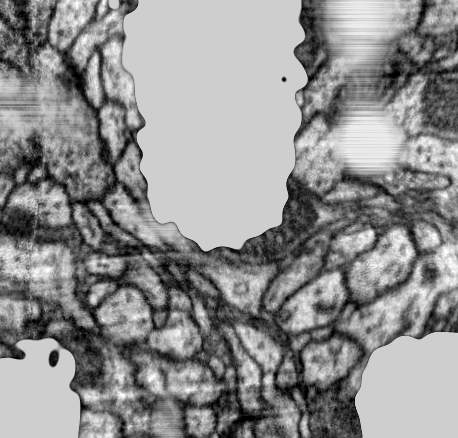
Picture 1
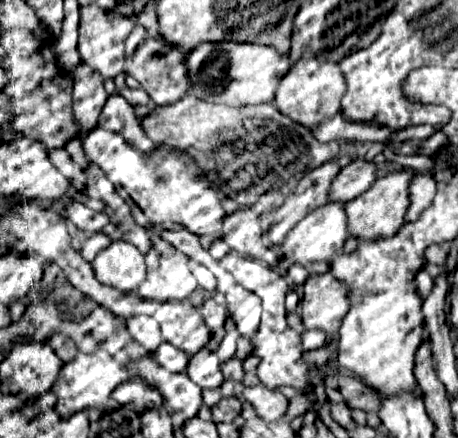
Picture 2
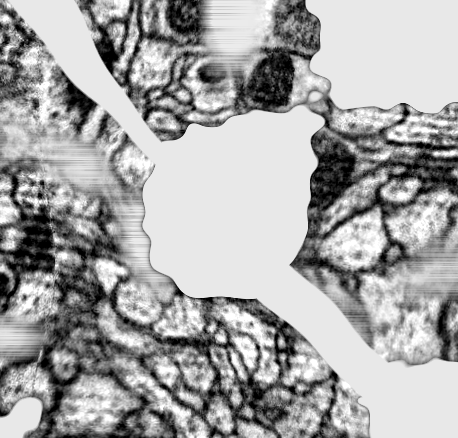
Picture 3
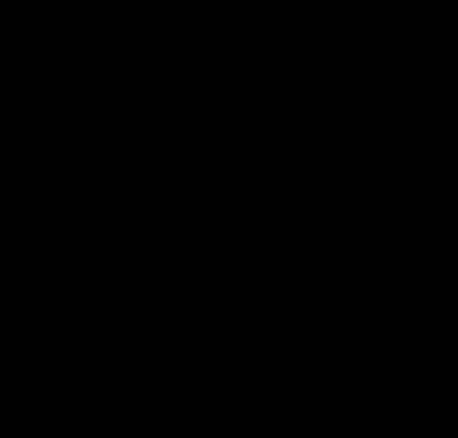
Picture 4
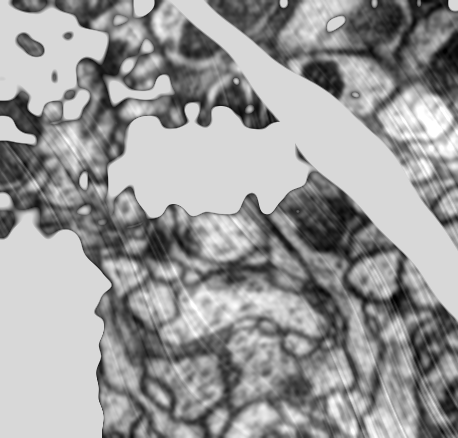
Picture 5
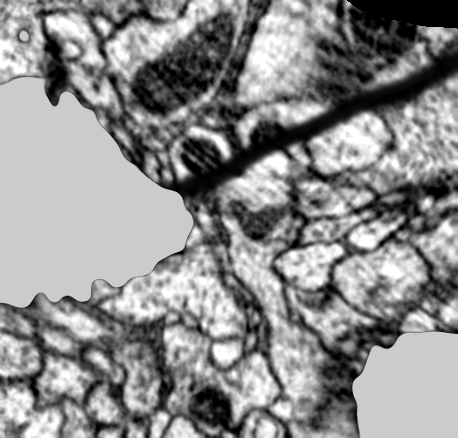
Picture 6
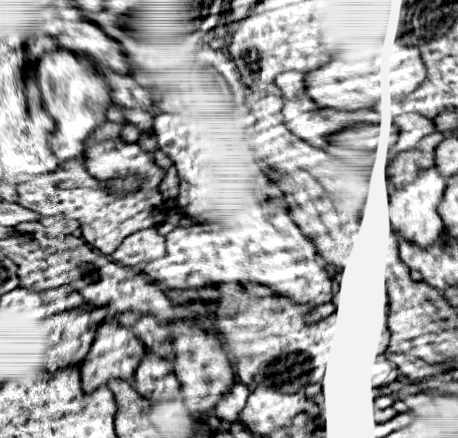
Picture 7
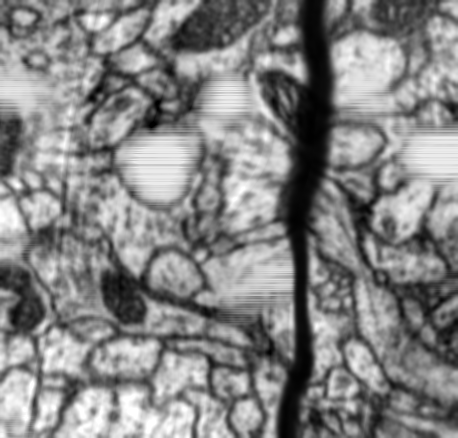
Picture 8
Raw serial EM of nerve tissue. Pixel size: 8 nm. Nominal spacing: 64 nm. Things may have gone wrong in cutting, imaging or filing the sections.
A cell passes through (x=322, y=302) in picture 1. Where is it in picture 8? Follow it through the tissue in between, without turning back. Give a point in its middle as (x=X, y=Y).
(x=398, y=216)

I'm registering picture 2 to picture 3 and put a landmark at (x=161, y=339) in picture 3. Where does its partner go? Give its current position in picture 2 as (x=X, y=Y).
(x=146, y=300)

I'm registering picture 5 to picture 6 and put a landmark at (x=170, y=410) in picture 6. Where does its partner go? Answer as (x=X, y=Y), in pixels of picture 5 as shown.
(x=239, y=401)

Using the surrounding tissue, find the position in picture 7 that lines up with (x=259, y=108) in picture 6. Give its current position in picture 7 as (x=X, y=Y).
(x=241, y=31)

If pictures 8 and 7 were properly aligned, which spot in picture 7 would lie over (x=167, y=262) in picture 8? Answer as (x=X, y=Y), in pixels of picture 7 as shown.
(x=138, y=233)

